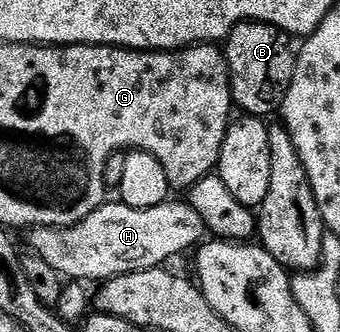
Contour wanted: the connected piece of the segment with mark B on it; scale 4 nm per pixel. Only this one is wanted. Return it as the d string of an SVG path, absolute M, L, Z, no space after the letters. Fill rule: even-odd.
M242 21L227 36L225 52L227 54L227 66L231 76L231 99L236 106L243 108L242 112L249 117L260 119L270 118L270 113L278 114L283 107L283 100L289 91L289 83L293 83L293 71L295 70L296 46L293 44L290 33L283 32L276 25L270 25L264 21Z

